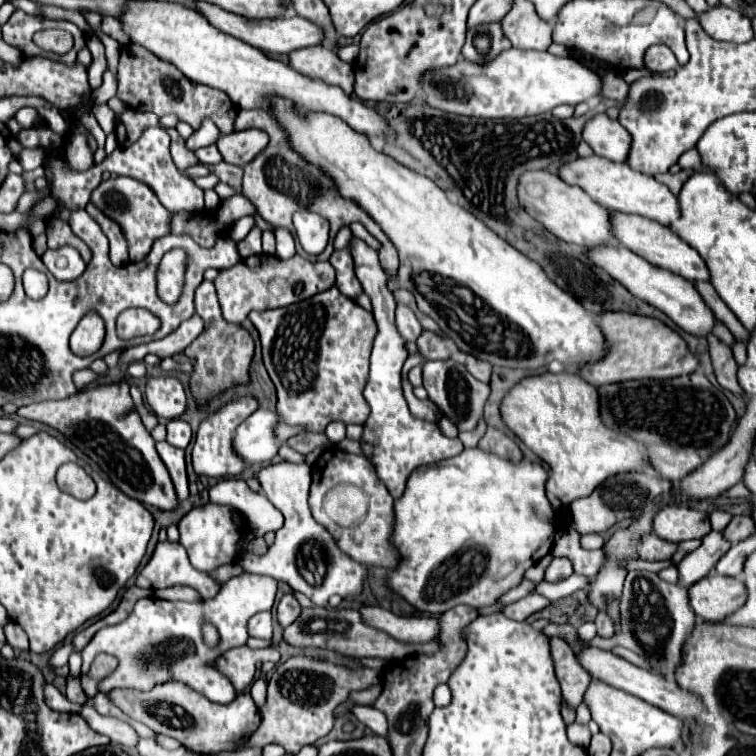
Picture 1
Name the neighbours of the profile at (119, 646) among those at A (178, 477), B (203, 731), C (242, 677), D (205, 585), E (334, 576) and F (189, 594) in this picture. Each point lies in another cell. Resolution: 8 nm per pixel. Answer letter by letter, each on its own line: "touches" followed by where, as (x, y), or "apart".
A: apart
B: touches (182, 682)
C: touches (220, 671)
D: touches (212, 596)
E: touches (262, 574)
F: touches (176, 600)

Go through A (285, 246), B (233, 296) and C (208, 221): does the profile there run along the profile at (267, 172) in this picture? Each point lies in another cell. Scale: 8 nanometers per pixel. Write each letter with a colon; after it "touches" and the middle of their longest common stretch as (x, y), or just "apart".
A: touches (283, 226)
B: touches (310, 259)
C: touches (250, 201)

